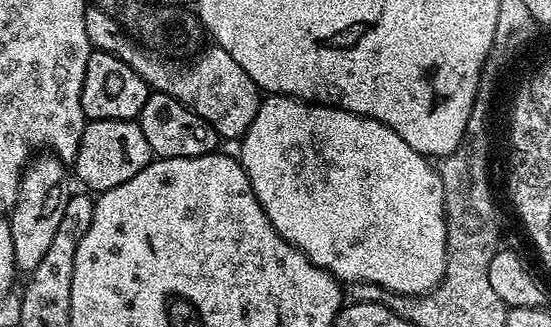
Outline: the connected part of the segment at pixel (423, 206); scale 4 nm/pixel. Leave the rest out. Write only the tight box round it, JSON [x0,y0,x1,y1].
[239,94,445,296]

